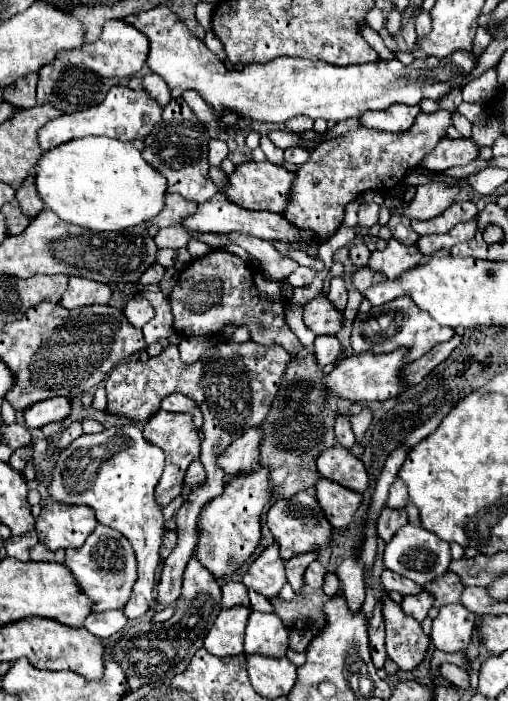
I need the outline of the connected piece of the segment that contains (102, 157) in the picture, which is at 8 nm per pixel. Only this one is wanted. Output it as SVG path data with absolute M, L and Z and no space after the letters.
M89 136L77 138L73 142L65 142L53 150L47 150L35 170L37 192L45 202L45 208L53 210L61 220L69 224L77 224L83 228L91 228L97 232L109 230L125 230L129 226L143 224L157 216L165 206L165 176L157 174L153 166L145 162L141 152L131 142L121 142L105 136Z

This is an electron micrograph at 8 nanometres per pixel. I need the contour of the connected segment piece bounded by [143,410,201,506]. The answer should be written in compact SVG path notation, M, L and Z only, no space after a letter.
M157 410L157 414L153 414L153 418L149 418L147 424L143 426L143 434L149 442L153 442L165 450L167 460L165 460L163 476L161 476L159 486L157 486L157 500L161 506L167 506L179 494L183 494L185 472L187 472L189 464L199 458L199 452L201 452L201 432L197 430L197 426L193 426L191 414L173 414L173 412Z

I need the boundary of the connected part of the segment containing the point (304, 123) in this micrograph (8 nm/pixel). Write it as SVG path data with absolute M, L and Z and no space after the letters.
M305 116L291 118L289 122L285 122L285 130L287 130L287 132L303 134L303 132L307 132L307 130L313 130L313 120L311 120L311 118L305 118Z

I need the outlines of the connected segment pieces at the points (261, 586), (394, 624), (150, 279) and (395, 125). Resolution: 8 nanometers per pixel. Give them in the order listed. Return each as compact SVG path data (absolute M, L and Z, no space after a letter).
M271 544L263 550L263 554L249 566L243 576L243 584L265 598L275 598L281 588L287 584L285 578L285 560L279 556L277 544Z
M387 592L381 596L381 602L387 634L387 654L401 670L417 668L425 660L431 638L423 632L415 618L409 618L401 606L389 598Z
M155 264L155 266L151 266L143 276L141 276L141 284L143 286L147 286L147 284L159 284L161 282L161 278L163 278L163 274L165 274L165 268L161 266L161 264Z
M393 104L385 110L365 112L361 116L361 124L367 128L385 130L385 132L403 132L403 130L409 130L409 126L413 126L419 112L421 112L419 106Z

